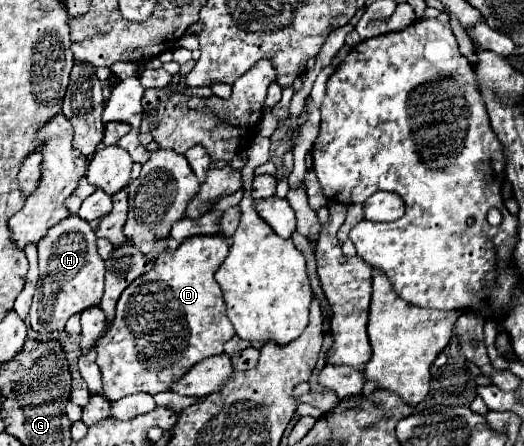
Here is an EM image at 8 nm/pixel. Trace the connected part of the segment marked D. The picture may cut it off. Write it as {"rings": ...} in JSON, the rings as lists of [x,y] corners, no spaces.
{"rings":[[[221,233],[189,237],[177,249],[163,251],[153,267],[123,291],[117,301],[115,321],[97,341],[97,365],[103,375],[103,393],[109,401],[117,401],[139,391],[151,395],[171,391],[171,385],[179,381],[195,363],[223,353],[223,345],[235,335],[235,329],[227,317],[223,293],[221,287],[217,287],[213,273],[221,265],[227,251],[229,243]]]}

